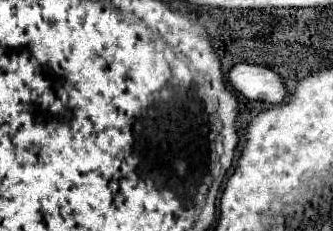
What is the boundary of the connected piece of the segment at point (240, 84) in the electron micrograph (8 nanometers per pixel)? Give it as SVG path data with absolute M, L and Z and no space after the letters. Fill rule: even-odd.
M236 64L230 70L228 78L232 88L250 100L280 104L286 96L286 86L282 76L266 66Z

